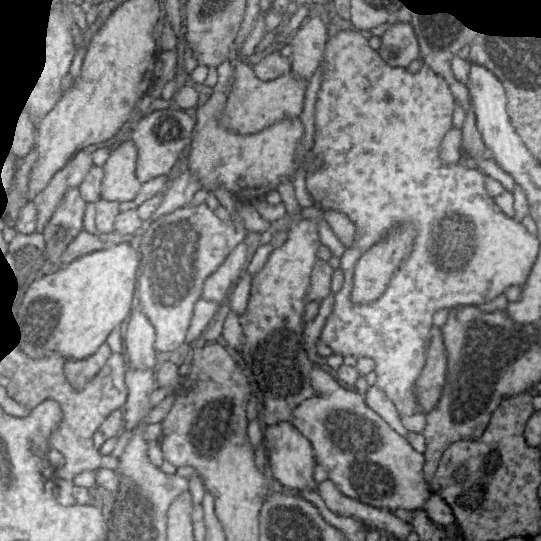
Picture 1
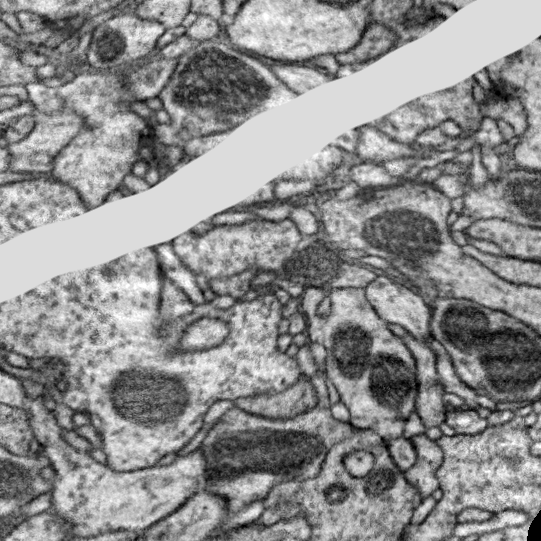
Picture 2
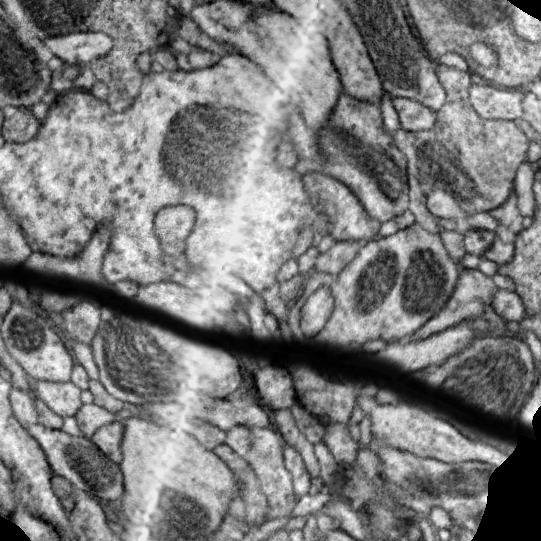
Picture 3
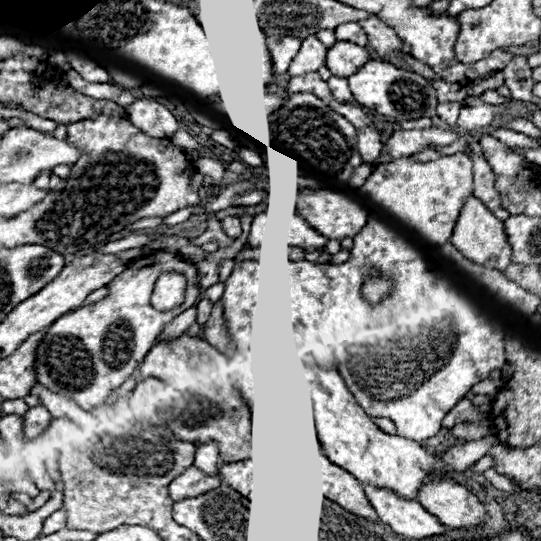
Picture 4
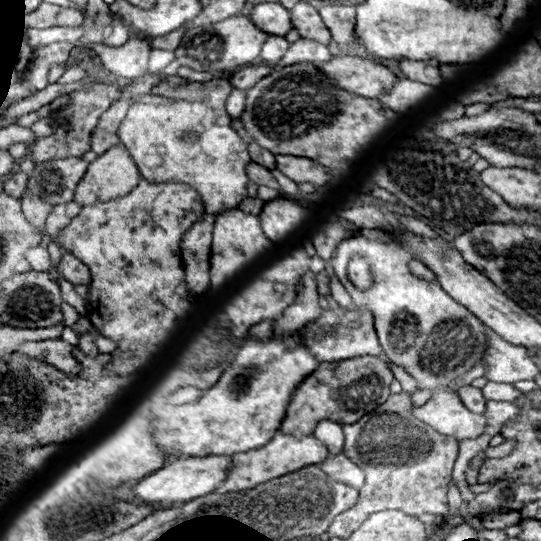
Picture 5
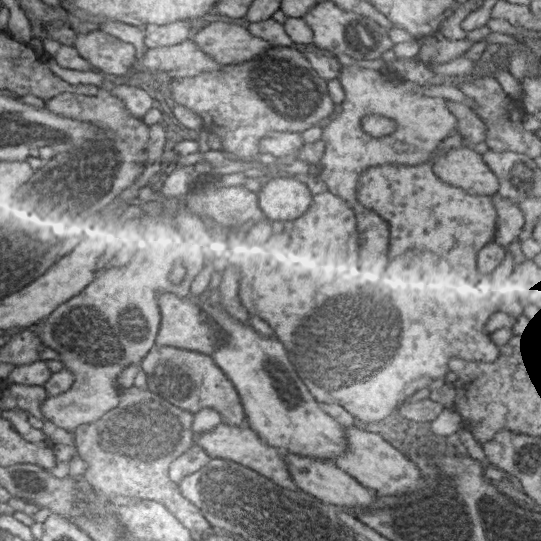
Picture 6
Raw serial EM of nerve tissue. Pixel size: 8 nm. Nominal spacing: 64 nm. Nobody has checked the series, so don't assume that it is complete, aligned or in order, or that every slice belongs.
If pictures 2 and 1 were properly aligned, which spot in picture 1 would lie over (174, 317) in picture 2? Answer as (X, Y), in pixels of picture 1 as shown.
(362, 236)

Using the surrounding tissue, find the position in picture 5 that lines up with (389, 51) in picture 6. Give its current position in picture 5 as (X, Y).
(179, 60)

